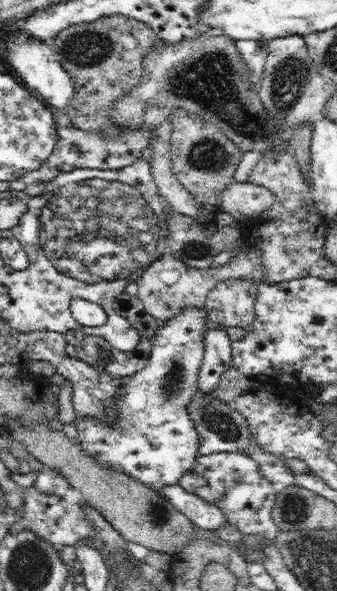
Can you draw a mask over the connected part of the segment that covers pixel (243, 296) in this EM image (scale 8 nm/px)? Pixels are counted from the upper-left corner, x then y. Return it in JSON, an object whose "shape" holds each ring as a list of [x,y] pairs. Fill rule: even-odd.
{"shape":[[[234,280],[217,284],[204,304],[211,323],[223,328],[238,326],[251,332],[255,320],[253,304],[260,284],[254,280]]]}

